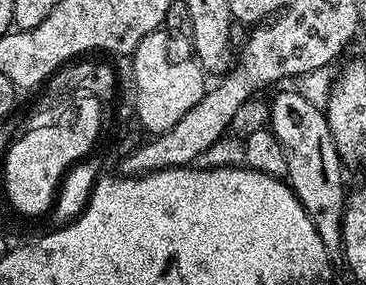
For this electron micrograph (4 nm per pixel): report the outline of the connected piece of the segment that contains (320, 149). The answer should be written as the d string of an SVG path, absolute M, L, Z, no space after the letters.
M287 88L274 98L271 97L269 129L280 141L284 151L285 163L288 164L287 183L308 212L330 260L341 261L343 208L348 192L344 188L344 166L332 140L325 111L300 96L294 89Z

